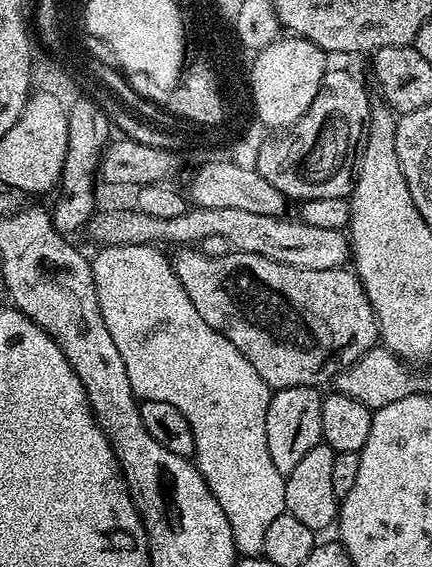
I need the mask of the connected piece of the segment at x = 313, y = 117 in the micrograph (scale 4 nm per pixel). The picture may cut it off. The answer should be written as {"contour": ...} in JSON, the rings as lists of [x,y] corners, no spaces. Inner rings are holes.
{"contour":[[[329,68],[324,74],[314,103],[291,127],[272,138],[256,153],[254,168],[274,183],[282,195],[293,202],[312,199],[347,198],[352,192],[358,150],[368,123],[370,93],[352,73]]]}

